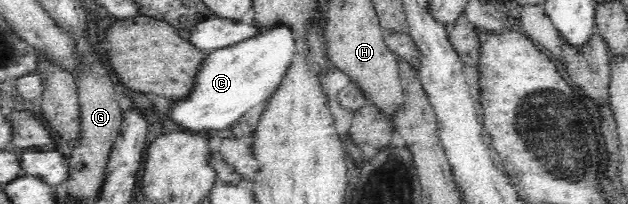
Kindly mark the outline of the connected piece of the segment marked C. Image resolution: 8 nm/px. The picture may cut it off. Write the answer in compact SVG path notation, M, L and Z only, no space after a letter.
M283 21L272 25L263 25L256 35L231 43L229 46L215 47L206 53L205 60L195 76L195 89L185 100L174 101L163 113L167 113L167 117L171 117L173 122L183 129L191 131L224 129L237 122L243 115L250 113L250 108L278 90L283 77L291 66L295 48L293 27Z

